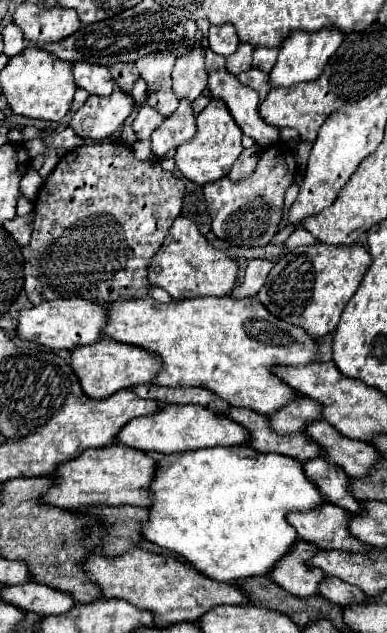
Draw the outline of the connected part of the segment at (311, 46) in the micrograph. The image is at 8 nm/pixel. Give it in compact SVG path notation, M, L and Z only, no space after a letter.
M322 30L322 32L294 32L288 36L286 44L282 44L280 52L278 52L278 60L270 72L270 86L272 88L280 88L280 86L292 86L298 82L308 82L308 80L316 80L322 70L326 68L330 56L338 50L342 42L342 34L334 32L334 30Z

